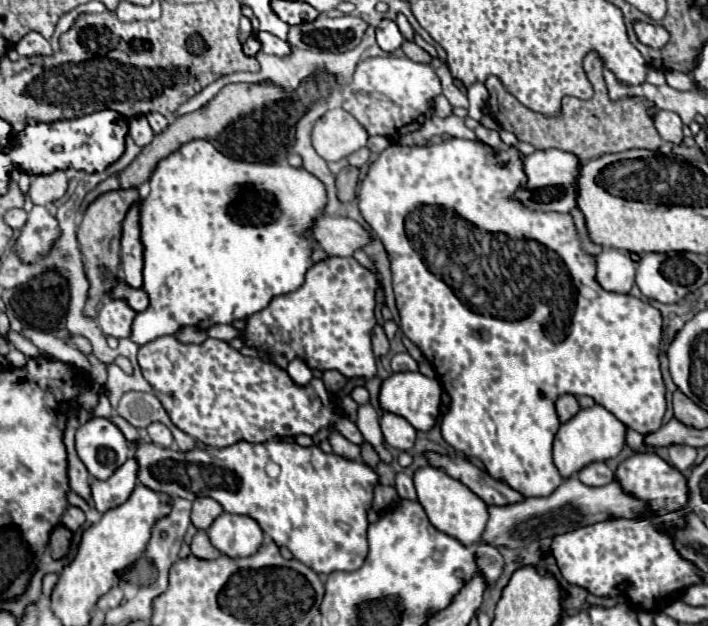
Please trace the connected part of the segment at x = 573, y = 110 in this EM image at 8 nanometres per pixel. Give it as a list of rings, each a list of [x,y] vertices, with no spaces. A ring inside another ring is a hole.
[[[589,52],[585,56],[585,72],[595,90],[593,98],[579,100],[579,98],[565,96],[559,116],[543,116],[539,112],[531,112],[517,98],[513,98],[511,94],[505,92],[505,88],[497,76],[489,76],[485,80],[485,86],[487,86],[489,98],[493,102],[493,106],[491,106],[493,114],[495,114],[495,100],[499,106],[499,116],[495,120],[507,122],[511,132],[521,142],[527,142],[537,150],[557,148],[557,150],[571,152],[571,154],[579,156],[581,160],[597,160],[603,154],[625,152],[625,150],[633,150],[633,148],[659,150],[663,144],[663,138],[659,136],[659,132],[653,124],[653,116],[647,112],[647,104],[651,104],[651,102],[641,96],[611,100],[607,94],[605,78],[603,78],[603,62],[599,60],[597,52]]]

